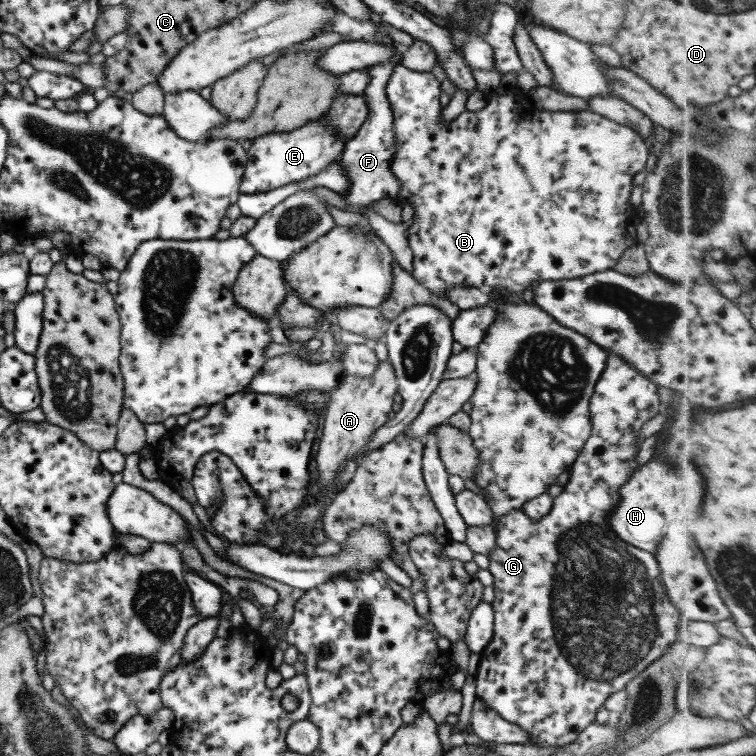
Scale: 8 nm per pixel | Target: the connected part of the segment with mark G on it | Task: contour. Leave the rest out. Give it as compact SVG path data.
M607 353L605 368L594 384L593 394L588 400L590 434L579 455L568 467L569 477L563 485L563 490L553 497L549 512L539 519L529 519L523 514L521 508L501 515L495 523L495 549L487 553L487 558L489 558L487 570L493 577L494 597L490 603L494 618L493 634L485 649L479 654L479 664L477 664L474 676L475 695L489 708L493 708L502 720L515 724L519 729L529 733L530 744L537 745L537 747L562 747L573 742L579 733L594 722L597 710L609 695L623 691L629 680L642 672L651 662L657 660L665 651L665 647L677 640L677 625L681 620L677 609L666 595L665 587L661 584L659 567L654 554L649 554L649 552L635 548L635 546L629 546L609 528L609 513L619 499L617 489L627 481L627 477L635 471L635 468L638 468L637 463L633 462L633 458L639 449L639 444L635 444L635 435L647 420L653 418L658 412L663 412L665 405L659 402L659 387L657 385L641 375L627 361L623 361L619 355Z

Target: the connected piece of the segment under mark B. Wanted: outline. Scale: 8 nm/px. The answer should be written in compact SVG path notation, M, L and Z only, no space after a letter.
M398 64L393 74L387 80L385 95L393 111L393 131L395 131L395 152L389 160L390 174L400 183L400 192L395 198L401 205L413 207L415 219L406 228L405 236L408 248L412 253L411 275L431 293L445 296L445 289L453 285L467 285L471 287L497 288L504 294L514 292L522 296L522 291L533 290L539 281L554 281L569 278L579 278L585 274L593 274L612 269L621 253L638 244L635 226L642 222L642 214L634 210L629 204L632 182L635 174L646 169L645 160L649 154L647 143L628 126L616 123L594 113L591 110L582 112L537 110L525 98L518 98L513 93L505 94L503 88L487 96L483 108L477 111L463 110L453 122L441 122L441 104L439 104L439 82L430 72L415 72Z

